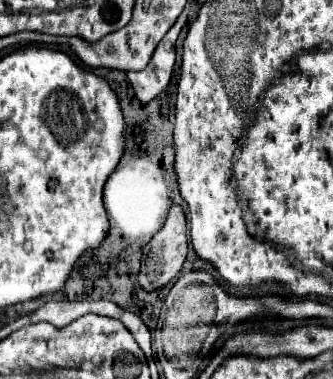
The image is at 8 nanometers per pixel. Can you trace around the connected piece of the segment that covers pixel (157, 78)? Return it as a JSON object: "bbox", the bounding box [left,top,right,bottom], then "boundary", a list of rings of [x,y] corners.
{"bbox":[128,16,184,102],"boundary":[[[184,16],[166,32],[166,36],[158,44],[150,64],[140,72],[128,72],[128,80],[140,102],[150,102],[170,84],[172,72],[174,72],[174,62],[176,62],[174,42],[176,42],[182,26],[184,26]]]}

